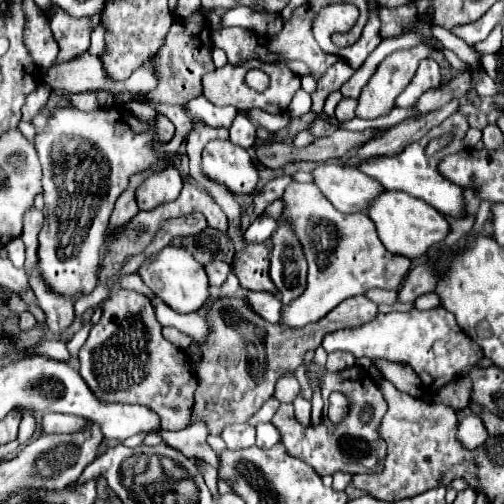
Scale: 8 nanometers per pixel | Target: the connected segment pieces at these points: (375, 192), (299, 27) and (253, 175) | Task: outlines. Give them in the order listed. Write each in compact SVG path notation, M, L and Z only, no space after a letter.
M326 162L314 172L314 182L322 194L340 212L368 212L374 198L384 192L384 186L374 178L366 176L358 168L346 168L340 164Z
M306 5L294 11L292 20L274 36L270 38L270 50L288 58L304 62L312 78L320 78L336 60L338 56L326 54L312 36L312 22L319 10L310 10Z
M214 140L210 142L208 146L204 148L202 152L202 174L216 182L216 184L222 184L226 186L232 194L252 194L260 176L258 176L258 164L256 160L252 158L252 154L236 144L232 144L230 140L222 142L222 140Z

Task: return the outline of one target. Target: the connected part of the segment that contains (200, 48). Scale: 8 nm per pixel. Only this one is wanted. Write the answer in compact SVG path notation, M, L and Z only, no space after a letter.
M194 14L190 18L174 20L168 34L170 36L166 38L162 52L152 60L158 66L158 74L160 74L160 84L152 92L152 100L174 104L174 106L186 106L192 98L196 98L202 92L202 76L214 70L212 56L210 56L212 54L210 30L208 30L204 16Z

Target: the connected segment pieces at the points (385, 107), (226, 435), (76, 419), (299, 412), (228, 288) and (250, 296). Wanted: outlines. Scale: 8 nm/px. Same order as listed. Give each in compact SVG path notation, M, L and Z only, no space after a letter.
M420 44L420 46L414 46L414 48L408 48L408 50L396 50L392 52L390 56L386 56L376 72L372 74L372 78L368 80L368 84L364 86L362 94L360 94L360 100L358 100L358 108L356 108L356 116L358 118L378 118L378 116L384 116L388 114L392 108L394 108L394 100L398 98L398 94L406 88L406 84L412 80L412 76L416 74L416 68L420 64L422 58L434 58L438 64L446 64L444 60L444 54L426 46L426 44Z
M232 424L222 432L222 438L230 450L242 450L242 448L254 446L256 428L248 424Z
M44 414L42 416L42 430L46 434L66 434L76 432L84 426L80 416L66 416L66 414Z
M302 394L298 396L298 400L294 402L294 416L296 420L302 424L302 426L308 426L310 424L310 402L306 402L302 398Z
M232 272L232 274L228 276L228 280L220 286L220 296L222 296L222 298L240 296L240 284L238 284L238 278L236 278L234 272Z
M244 290L242 298L246 300L246 304L264 320L268 322L278 322L280 320L280 308L282 302L278 296L270 294L270 292L254 292L254 290Z

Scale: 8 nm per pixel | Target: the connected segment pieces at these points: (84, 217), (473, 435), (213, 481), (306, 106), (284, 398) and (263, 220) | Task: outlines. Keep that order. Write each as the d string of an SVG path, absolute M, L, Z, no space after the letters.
M62 108L62 110L56 110L54 114L48 116L48 128L42 130L42 132L38 132L38 136L36 136L36 140L34 140L36 150L38 150L38 156L40 156L40 162L42 162L42 172L44 172L44 176L42 176L42 190L44 190L44 226L42 226L40 236L38 236L40 246L38 246L36 270L38 270L40 278L44 280L44 284L46 284L52 292L62 294L62 296L70 296L70 298L74 300L74 296L76 296L78 292L80 292L82 296L88 296L88 294L96 288L96 284L98 284L98 268L100 268L100 248L102 248L102 244L104 244L104 234L106 234L106 228L108 228L110 214L112 214L112 210L114 210L114 202L116 202L116 198L126 190L126 184L128 184L128 180L130 180L132 174L136 174L136 172L148 168L148 166L154 164L158 158L164 158L164 156L158 156L156 152L152 152L150 142L154 142L154 140L164 140L164 142L168 142L168 140L172 140L172 136L174 136L174 124L172 124L166 116L158 116L158 118L156 118L156 126L150 128L148 124L136 120L128 110L124 112L122 108L120 108L120 110L118 110L118 108L108 108L108 110L102 110L102 112L98 112L98 114L88 114L88 112L82 112L82 110L78 110L78 108Z
M468 414L466 418L462 418L462 420L458 422L456 440L458 440L464 448L468 448L468 450L478 448L480 444L486 442L486 438L488 438L488 432L486 432L482 420L480 420L476 414Z
M206 464L206 468L202 468L202 474L204 474L204 480L206 480L206 486L210 490L218 490L218 470L212 468L210 464Z
M300 88L288 106L288 114L290 114L290 118L298 118L308 112L310 112L310 94Z
M282 376L282 380L278 380L278 388L276 388L276 398L280 402L288 402L292 404L294 398L300 394L300 384L294 376Z
M260 216L256 218L248 230L246 230L246 240L254 240L254 242L264 242L272 236L272 232L276 230L278 226L278 220L276 218L270 218L270 216Z

